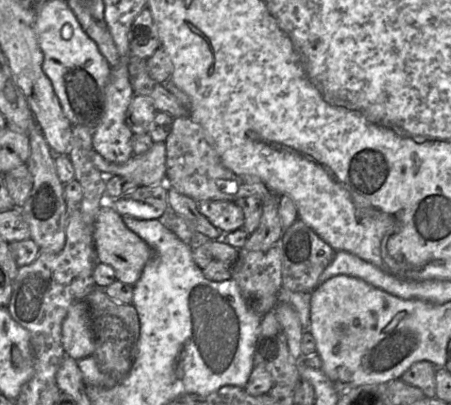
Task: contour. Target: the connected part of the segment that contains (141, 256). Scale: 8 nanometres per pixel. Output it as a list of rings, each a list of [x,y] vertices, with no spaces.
[[[108,202],[101,206],[97,214],[92,235],[98,262],[111,266],[118,281],[134,286],[139,280],[143,268],[153,256],[151,248],[125,226],[122,217]]]

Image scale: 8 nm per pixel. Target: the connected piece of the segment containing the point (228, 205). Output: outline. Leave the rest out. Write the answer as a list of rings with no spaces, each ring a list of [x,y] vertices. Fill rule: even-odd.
[[[203,200],[197,202],[197,208],[223,234],[241,229],[244,226],[244,213],[235,202]]]

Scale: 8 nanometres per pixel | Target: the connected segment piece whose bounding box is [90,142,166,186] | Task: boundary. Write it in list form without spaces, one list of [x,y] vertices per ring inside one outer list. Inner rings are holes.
[[[156,142],[141,155],[133,155],[127,162],[108,162],[94,150],[90,154],[93,165],[105,176],[121,176],[138,186],[153,186],[166,182],[165,142]]]

